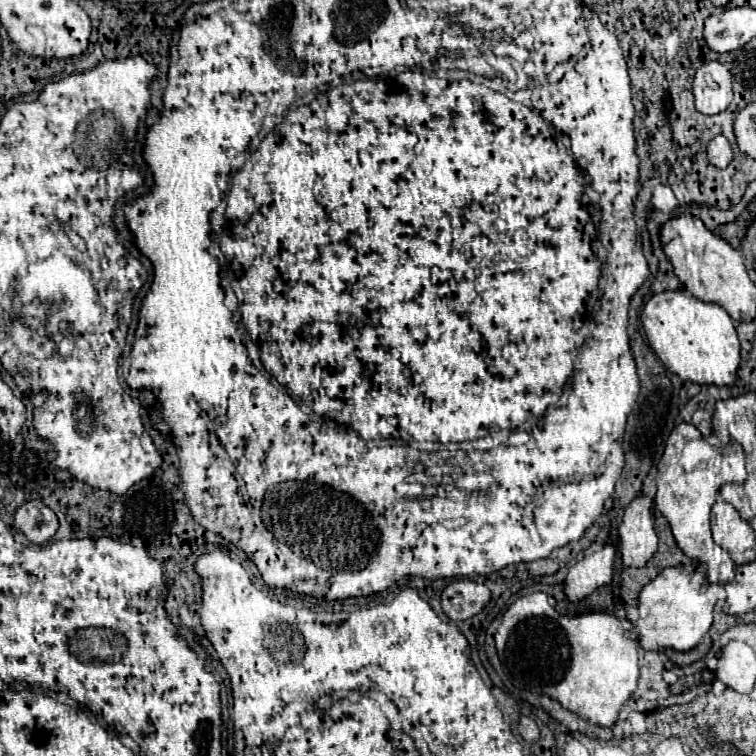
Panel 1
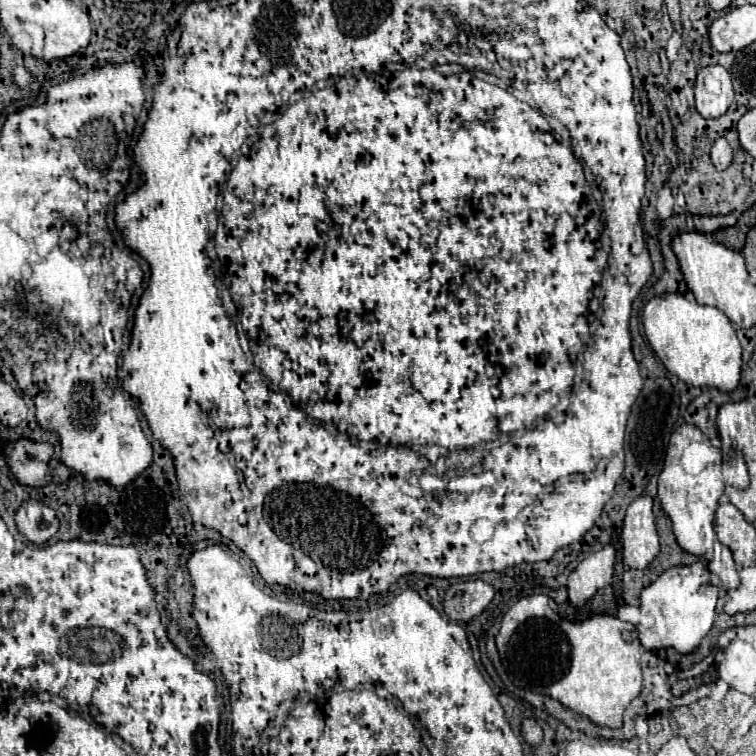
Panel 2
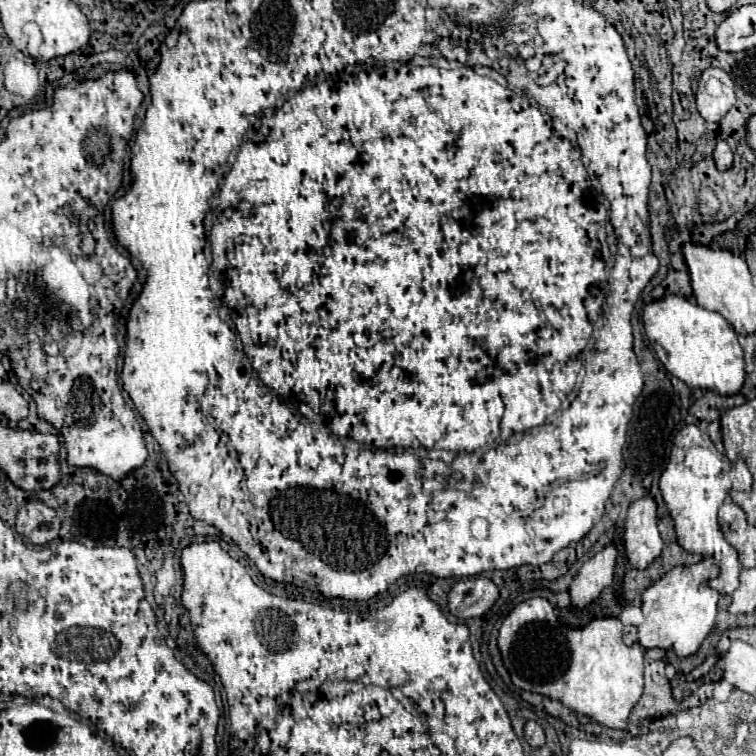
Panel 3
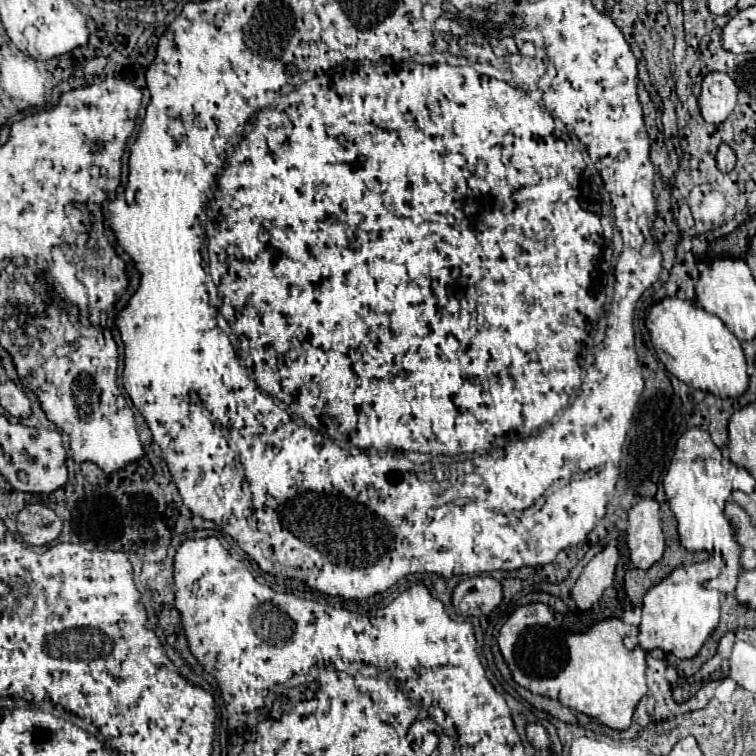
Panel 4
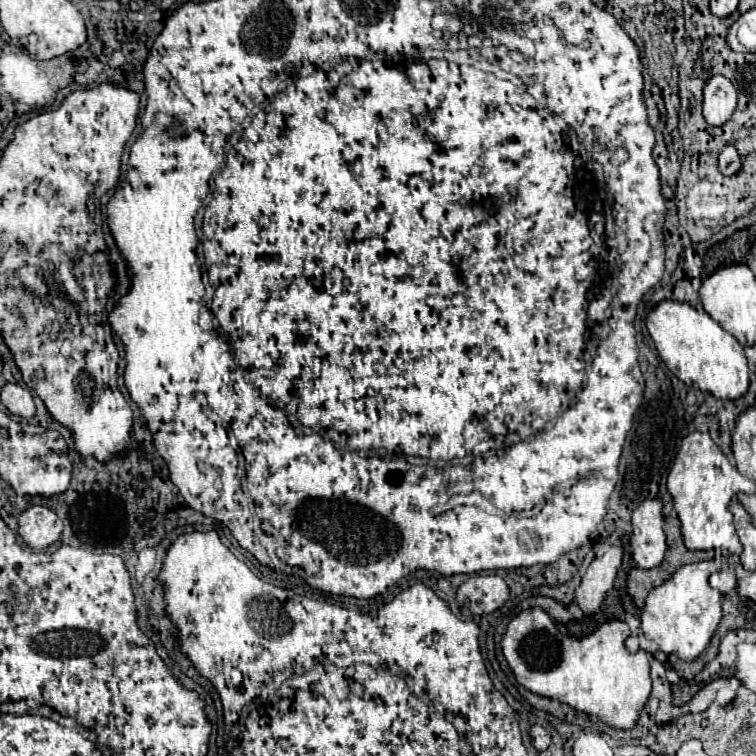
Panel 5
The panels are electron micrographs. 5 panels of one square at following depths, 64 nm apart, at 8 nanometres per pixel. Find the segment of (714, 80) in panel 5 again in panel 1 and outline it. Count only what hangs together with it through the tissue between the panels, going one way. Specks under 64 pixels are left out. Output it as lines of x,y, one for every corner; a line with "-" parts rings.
706,62
696,72
692,92
700,114
720,114
732,102
732,76
720,62

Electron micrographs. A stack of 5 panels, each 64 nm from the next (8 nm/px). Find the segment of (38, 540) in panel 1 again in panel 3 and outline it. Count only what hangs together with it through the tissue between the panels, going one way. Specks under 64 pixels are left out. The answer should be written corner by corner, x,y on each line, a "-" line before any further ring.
32,500
20,508
16,516
16,530
32,544
48,544
60,532
60,520
52,508
40,500

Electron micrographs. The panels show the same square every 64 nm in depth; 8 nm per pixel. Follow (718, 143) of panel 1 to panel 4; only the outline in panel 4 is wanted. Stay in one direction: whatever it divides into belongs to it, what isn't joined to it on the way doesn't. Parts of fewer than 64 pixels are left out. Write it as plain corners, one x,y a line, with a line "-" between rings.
722,144
722,146
718,148
716,162
718,162
718,168
720,168
722,172
730,172
730,170
736,166
736,154
734,154
734,150
732,150
728,144

